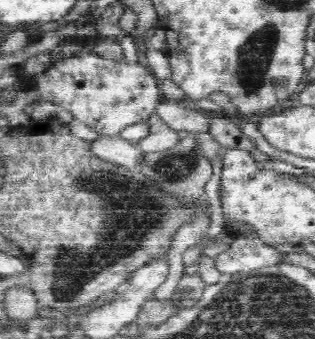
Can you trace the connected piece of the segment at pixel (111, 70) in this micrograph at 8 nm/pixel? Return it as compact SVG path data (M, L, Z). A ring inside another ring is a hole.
M83 36L77 39L69 39L64 45L57 45L56 48L42 52L34 57L24 60L18 67L18 75L26 74L28 77L41 76L37 83L37 89L41 94L40 102L52 102L70 111L73 120L86 123L99 135L113 136L119 134L124 139L138 144L150 133L148 126L149 117L155 112L157 103L162 100L158 88L158 79L152 74L148 66L141 61L112 61L104 59L94 52L91 41Z

